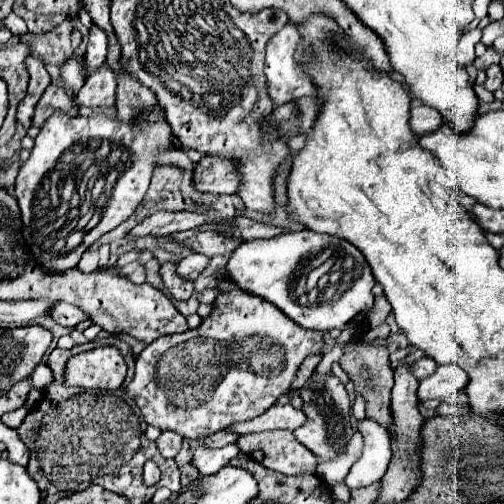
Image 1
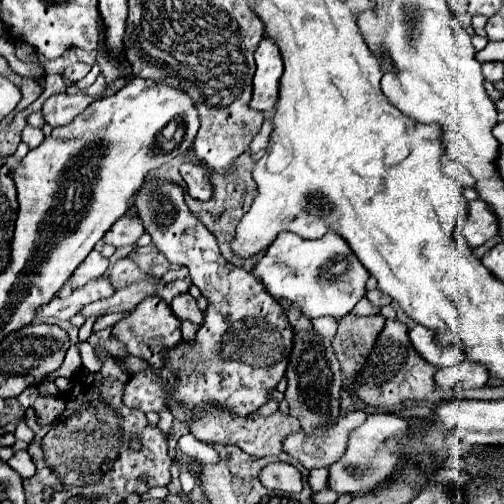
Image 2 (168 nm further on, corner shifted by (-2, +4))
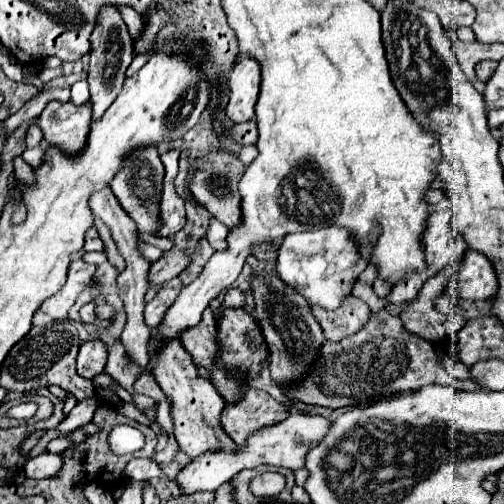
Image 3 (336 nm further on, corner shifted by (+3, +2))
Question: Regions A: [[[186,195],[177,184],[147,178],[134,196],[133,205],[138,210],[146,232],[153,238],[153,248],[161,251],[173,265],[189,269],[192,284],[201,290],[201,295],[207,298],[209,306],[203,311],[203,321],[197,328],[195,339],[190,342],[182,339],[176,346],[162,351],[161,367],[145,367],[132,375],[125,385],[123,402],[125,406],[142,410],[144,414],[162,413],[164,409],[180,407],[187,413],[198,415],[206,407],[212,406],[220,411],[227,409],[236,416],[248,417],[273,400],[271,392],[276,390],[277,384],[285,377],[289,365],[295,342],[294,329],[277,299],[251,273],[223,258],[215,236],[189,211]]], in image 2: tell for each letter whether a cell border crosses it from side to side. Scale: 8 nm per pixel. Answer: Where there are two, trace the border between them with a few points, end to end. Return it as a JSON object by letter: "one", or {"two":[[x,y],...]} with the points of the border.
{"A":"one"}

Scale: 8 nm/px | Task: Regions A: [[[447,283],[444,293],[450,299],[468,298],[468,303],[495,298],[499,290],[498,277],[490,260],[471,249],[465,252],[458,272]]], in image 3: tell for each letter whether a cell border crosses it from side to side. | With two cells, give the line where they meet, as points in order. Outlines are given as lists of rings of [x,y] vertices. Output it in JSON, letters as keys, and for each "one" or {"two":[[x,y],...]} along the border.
{"A":"one"}

